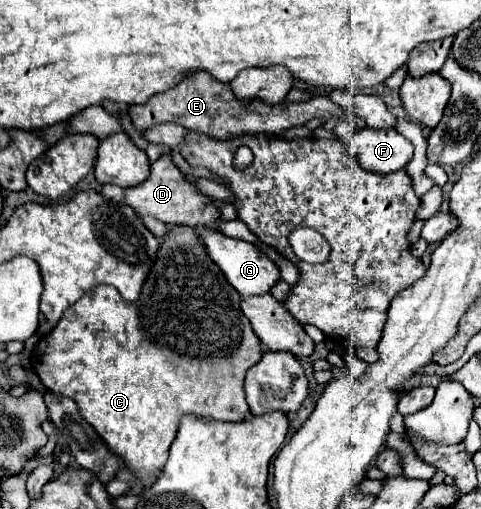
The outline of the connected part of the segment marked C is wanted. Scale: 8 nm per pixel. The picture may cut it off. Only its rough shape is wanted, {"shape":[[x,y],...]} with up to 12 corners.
{"shape":[[194,227],[30,363],[146,485],[182,415],[242,421],[262,343]]}

